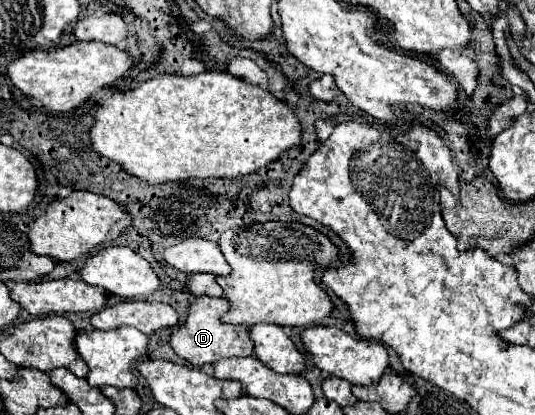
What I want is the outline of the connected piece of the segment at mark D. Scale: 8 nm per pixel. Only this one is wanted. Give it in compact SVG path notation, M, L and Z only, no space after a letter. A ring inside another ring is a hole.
M195 297L191 301L191 305L189 305L189 313L187 313L185 323L171 333L169 343L171 343L173 351L181 359L189 361L195 367L203 367L203 365L215 363L215 361L225 359L225 357L247 357L247 355L253 355L253 343L249 339L249 327L219 323L219 317L225 311L227 311L227 299L223 299L223 297L219 297L219 299Z

